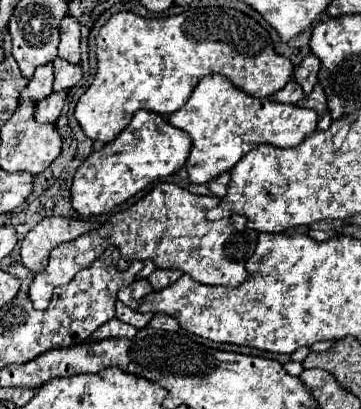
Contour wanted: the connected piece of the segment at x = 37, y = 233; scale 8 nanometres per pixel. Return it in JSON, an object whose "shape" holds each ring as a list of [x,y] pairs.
{"shape":[[[62,216],[44,218],[22,240],[20,246],[22,264],[32,272],[40,272],[48,266],[48,256],[56,246],[70,242],[90,230],[96,230],[98,226],[100,224],[96,220],[62,218]]]}

